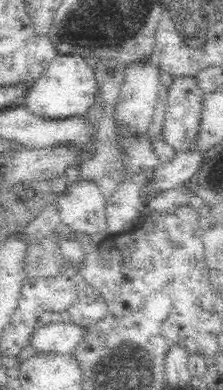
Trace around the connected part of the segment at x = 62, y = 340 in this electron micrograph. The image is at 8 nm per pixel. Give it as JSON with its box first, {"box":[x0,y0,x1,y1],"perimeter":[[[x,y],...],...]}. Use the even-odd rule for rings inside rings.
{"box":[27,322,83,356],"perimeter":[[[57,322],[35,327],[27,339],[27,345],[37,354],[59,354],[69,356],[79,343],[83,328],[78,325]]]}

